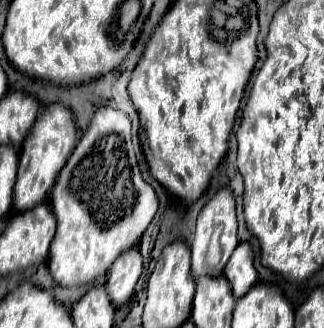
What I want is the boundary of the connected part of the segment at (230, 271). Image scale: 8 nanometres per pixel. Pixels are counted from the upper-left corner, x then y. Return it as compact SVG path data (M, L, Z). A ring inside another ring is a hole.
M249 243L237 245L233 257L225 265L223 275L229 281L235 299L241 299L257 283L257 271L253 267L253 251Z

